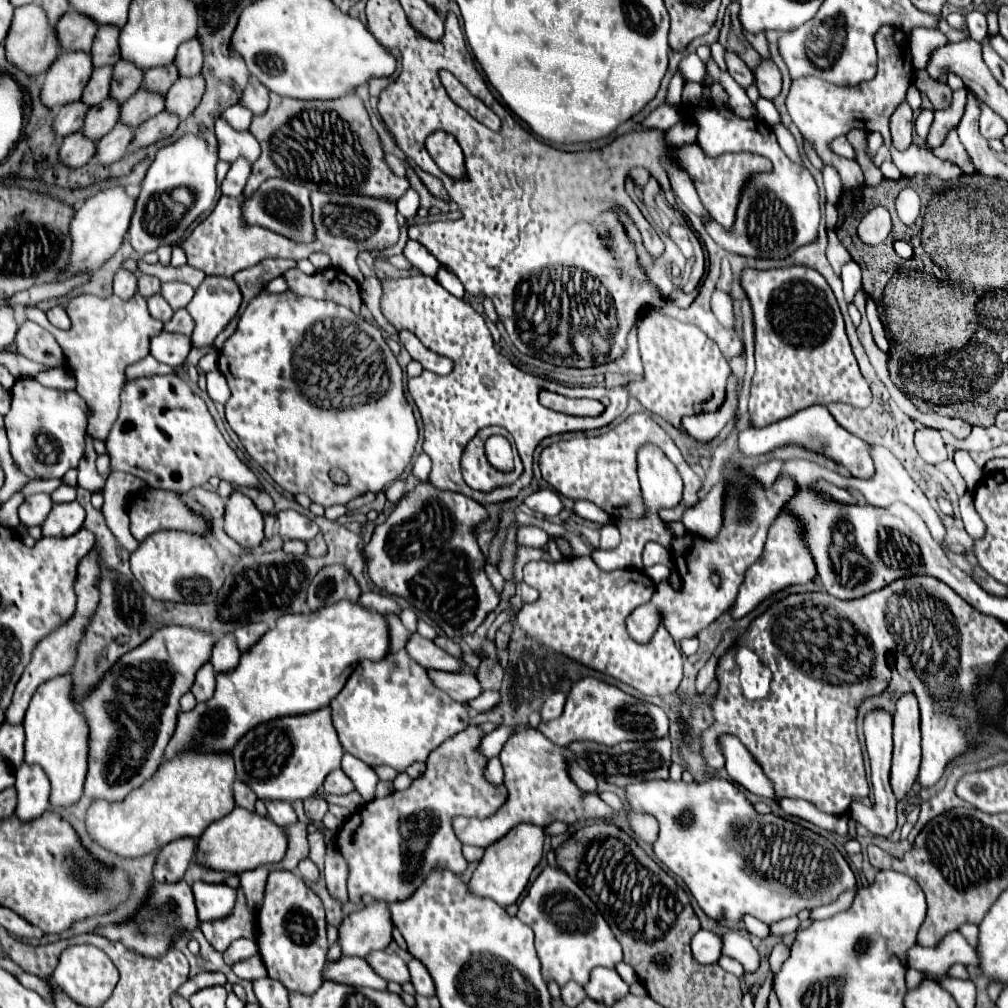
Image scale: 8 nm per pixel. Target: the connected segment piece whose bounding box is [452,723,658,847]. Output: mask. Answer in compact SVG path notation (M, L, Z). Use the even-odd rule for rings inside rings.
M528 723L514 725L514 733L504 743L498 757L504 767L504 785L506 785L508 797L506 797L504 805L486 819L480 821L480 819L458 816L453 820L452 825L456 837L464 845L488 847L492 841L498 841L500 837L504 837L504 833L508 833L508 829L512 829L520 823L532 823L538 827L546 827L548 823L562 821L566 825L574 825L580 819L592 819L592 817L606 819L612 815L626 817L632 833L636 833L636 837L640 837L642 841L646 841L650 845L656 841L658 821L652 815L636 813L636 811L628 811L628 813L616 811L616 809L608 807L596 791L592 791L592 793L582 791L570 777L570 769L568 769L568 763L576 761L576 755L568 747L552 743L546 735L542 735L532 725L528 725Z

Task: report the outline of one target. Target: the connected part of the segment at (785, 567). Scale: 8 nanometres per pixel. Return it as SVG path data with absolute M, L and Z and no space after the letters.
M778 515L770 527L768 541L766 541L762 557L746 571L746 579L740 585L738 599L732 607L732 617L744 617L762 599L766 599L774 591L780 591L782 587L788 587L794 583L808 583L816 577L812 557L808 557L808 551L804 549L804 545L800 545L800 531L792 533L790 529L796 529L796 521L792 521L792 517L788 517L788 515Z

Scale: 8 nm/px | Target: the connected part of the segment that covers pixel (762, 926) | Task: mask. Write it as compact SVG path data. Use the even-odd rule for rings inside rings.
M744 915L742 921L744 921L746 929L748 929L752 935L756 935L756 937L768 937L768 925L766 925L766 923L758 921L758 919L752 917L752 915Z

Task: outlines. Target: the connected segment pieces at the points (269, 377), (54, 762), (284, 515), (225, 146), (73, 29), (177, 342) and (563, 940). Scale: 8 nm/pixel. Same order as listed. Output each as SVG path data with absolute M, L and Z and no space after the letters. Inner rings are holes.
M264 291L264 293L256 295L248 303L246 311L242 313L242 317L238 321L238 329L224 343L224 347L220 351L220 359L218 359L218 369L226 377L228 387L232 391L232 397L226 403L226 419L232 427L232 431L240 437L244 449L252 455L252 459L282 489L286 489L292 495L304 493L312 499L312 503L318 503L322 507L346 505L350 499L354 499L366 491L378 493L384 487L388 487L392 481L396 481L400 477L400 473L406 469L406 465L410 463L410 459L414 455L414 447L418 441L418 427L416 427L412 405L406 401L406 395L404 395L404 375L402 375L402 369L400 369L396 357L388 349L378 327L374 327L370 323L364 325L364 319L360 315L350 313L346 307L336 305L334 301L316 301L316 299L308 299L308 297L298 297L292 291L284 291L284 293L266 293ZM332 467L338 467L348 475L348 485L338 485L330 479Z
M68 675L54 677L38 687L34 693L26 717L24 717L24 731L26 731L26 763L38 763L50 779L50 805L52 807L70 807L78 803L82 797L82 785L86 779L86 761L88 761L88 725L80 719L72 705L72 689Z
M280 511L276 519L278 519L278 535L282 539L310 541L318 533L318 525L314 521L308 521L298 511Z
M222 119L216 121L216 139L218 139L218 159L226 163L234 163L244 157L248 163L254 163L260 157L260 145L250 131L234 133L230 125Z
M68 9L68 13L56 25L56 37L60 47L64 47L66 51L88 53L92 47L96 29L98 29L96 23L88 21L88 17L80 17L80 13Z
M160 333L150 341L150 355L170 367L178 367L190 353L190 337L178 333Z
M544 867L544 871L530 885L524 901L518 905L516 917L522 923L530 925L536 935L536 951L546 983L556 981L558 987L562 987L568 981L576 981L578 985L586 985L594 967L602 965L614 969L622 961L622 947L600 915L598 907L558 867Z

